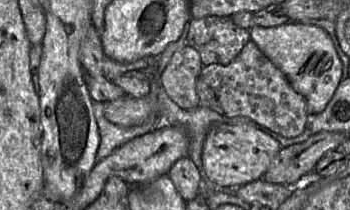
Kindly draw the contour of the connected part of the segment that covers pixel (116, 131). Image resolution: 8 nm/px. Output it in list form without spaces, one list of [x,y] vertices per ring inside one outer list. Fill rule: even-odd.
[[[93,101],[94,115],[100,135],[100,144],[96,156],[97,162],[105,159],[114,150],[132,139],[150,133],[164,124],[161,116],[150,116],[141,125],[120,127],[106,118],[104,108],[105,103]]]

